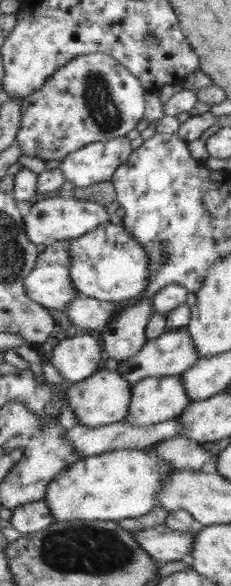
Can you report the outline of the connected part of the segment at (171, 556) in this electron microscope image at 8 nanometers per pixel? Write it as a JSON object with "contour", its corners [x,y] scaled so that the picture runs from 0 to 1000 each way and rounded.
{"contour":[[[719,894],[632,899],[580,908],[589,925],[684,964],[775,957],[792,947],[827,947],[848,904],[797,908],[745,904]]]}

